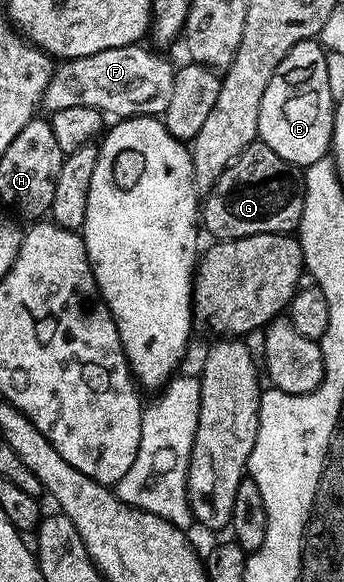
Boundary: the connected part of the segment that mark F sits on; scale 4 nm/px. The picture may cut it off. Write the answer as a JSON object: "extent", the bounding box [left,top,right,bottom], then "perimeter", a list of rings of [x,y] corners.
{"extent":[41,44,175,117],"perimeter":[[[141,44],[119,46],[111,50],[99,50],[99,54],[87,54],[83,58],[66,60],[53,69],[51,82],[41,103],[46,113],[68,110],[70,106],[87,106],[106,117],[126,116],[160,117],[167,110],[175,85],[175,68],[169,65],[152,47]]]}

